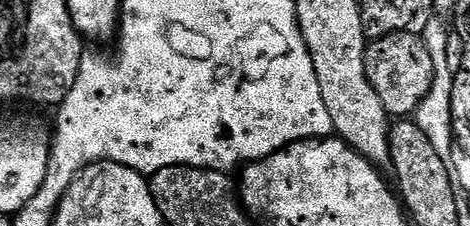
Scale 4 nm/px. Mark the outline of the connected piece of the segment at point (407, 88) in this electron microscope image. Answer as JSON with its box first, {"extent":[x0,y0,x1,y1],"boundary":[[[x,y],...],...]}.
{"extent":[365,33,435,119],"boundary":[[[394,33],[374,38],[367,47],[365,71],[377,99],[381,99],[381,107],[385,107],[391,119],[410,118],[425,95],[431,93],[435,78],[433,57],[429,55],[426,41],[417,33]]]}

